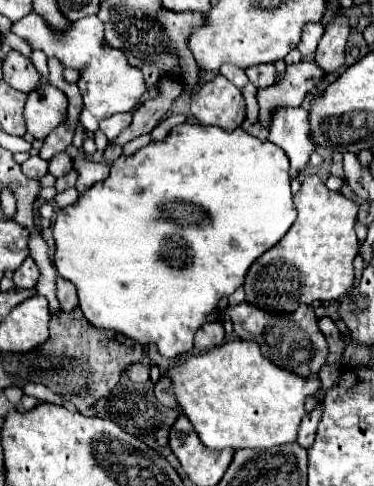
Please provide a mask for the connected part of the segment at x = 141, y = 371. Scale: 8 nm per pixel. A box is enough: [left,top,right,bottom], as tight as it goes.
[124,364,148,382]

